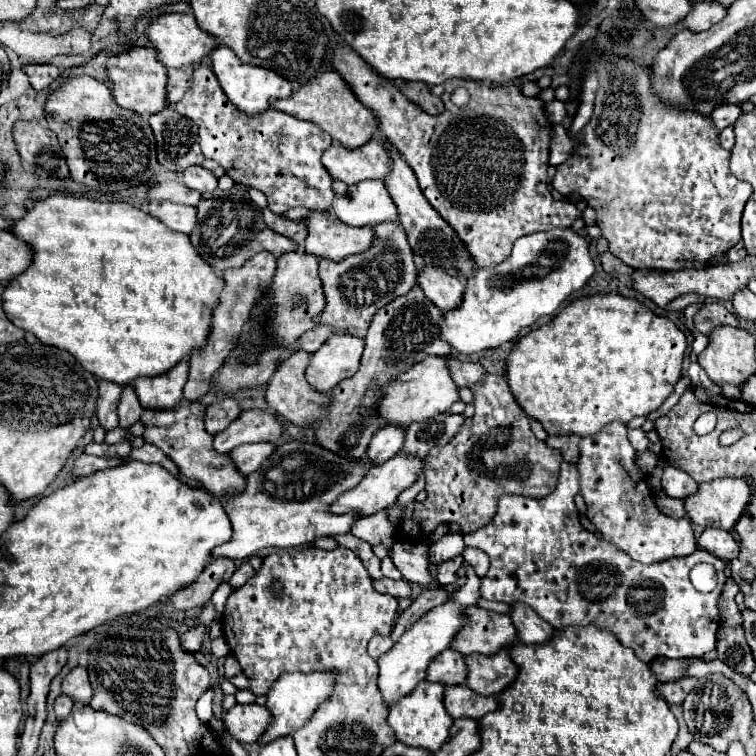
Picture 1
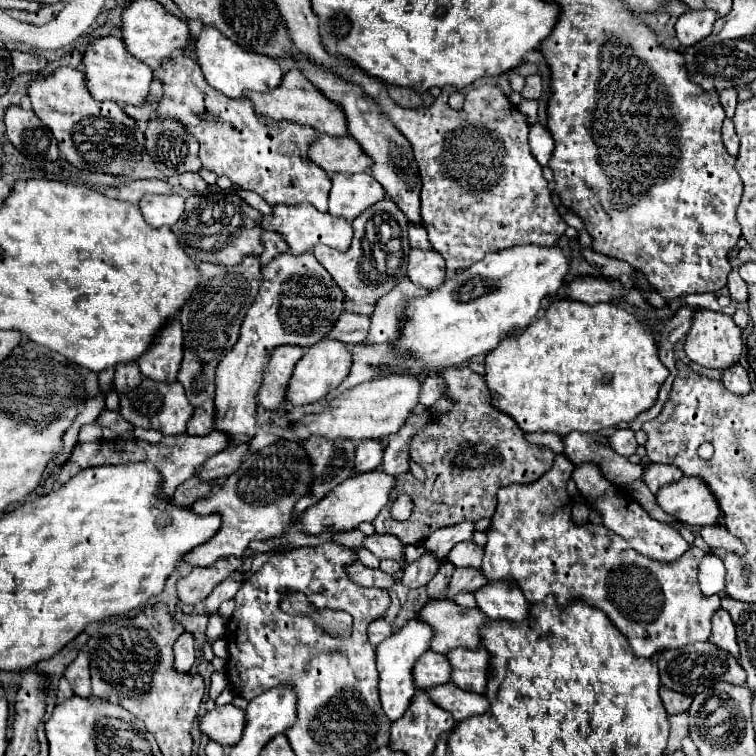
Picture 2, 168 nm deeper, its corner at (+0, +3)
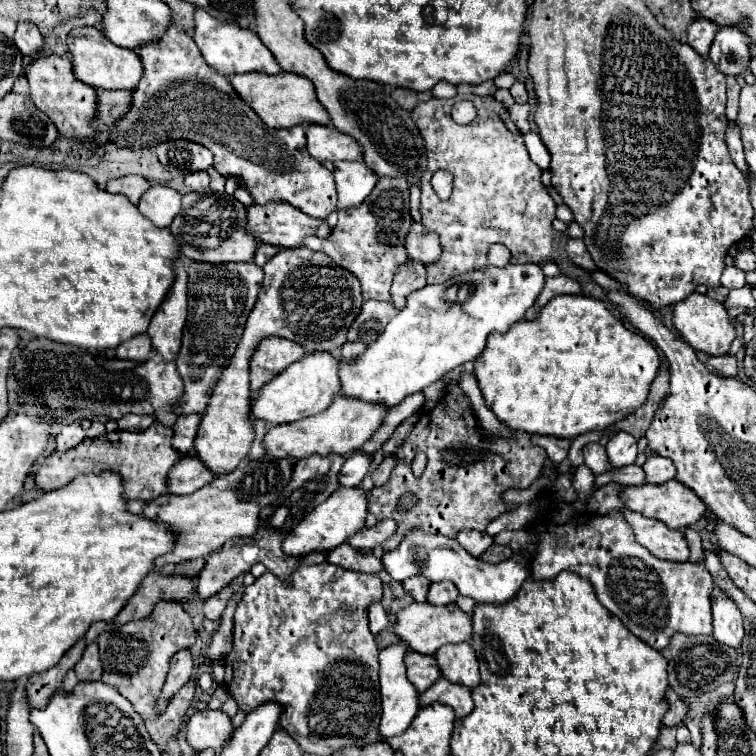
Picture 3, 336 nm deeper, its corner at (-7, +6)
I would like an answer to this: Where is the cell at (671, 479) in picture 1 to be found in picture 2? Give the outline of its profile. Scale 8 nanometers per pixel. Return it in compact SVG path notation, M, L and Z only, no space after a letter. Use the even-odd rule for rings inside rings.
M649 463L643 469L643 479L647 483L647 487L651 489L651 493L657 493L663 485L667 483L675 483L679 481L683 475L675 465L661 465L661 463Z

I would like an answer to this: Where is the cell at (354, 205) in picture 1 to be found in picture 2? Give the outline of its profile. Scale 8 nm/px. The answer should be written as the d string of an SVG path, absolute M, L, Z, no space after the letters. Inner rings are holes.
M333 173L333 187L329 193L329 213L353 221L365 207L383 199L383 187L373 179L371 173Z

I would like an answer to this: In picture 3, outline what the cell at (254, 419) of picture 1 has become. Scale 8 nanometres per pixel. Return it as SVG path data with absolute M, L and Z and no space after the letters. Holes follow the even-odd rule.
M154 422L148 430L144 432L126 432L126 430L116 430L116 432L106 432L98 438L86 438L84 442L80 442L76 448L68 450L68 452L52 452L50 456L46 456L40 464L40 468L36 470L36 486L42 490L56 490L68 484L68 480L72 480L76 474L84 474L84 472L100 472L100 470L114 470L118 474L122 474L124 478L124 496L132 498L140 498L140 500L156 500L164 494L168 494L168 472L180 462L180 458L186 458L184 454L176 452L176 448L172 448L172 430Z

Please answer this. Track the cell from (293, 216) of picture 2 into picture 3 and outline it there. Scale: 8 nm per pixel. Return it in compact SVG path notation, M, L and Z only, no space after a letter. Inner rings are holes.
M268 202L264 206L260 204L252 204L248 208L248 224L246 230L252 232L254 238L264 240L268 244L276 244L282 248L298 248L306 236L320 236L320 238L328 238L330 236L330 226L326 220L316 220L314 216L308 216L304 212L300 212L298 208L292 208L292 204L284 204L284 202Z

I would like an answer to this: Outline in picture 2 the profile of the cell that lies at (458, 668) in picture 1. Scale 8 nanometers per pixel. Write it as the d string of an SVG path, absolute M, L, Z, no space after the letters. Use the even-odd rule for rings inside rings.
M425 651L413 665L413 683L415 689L431 689L449 681L449 661L441 653Z

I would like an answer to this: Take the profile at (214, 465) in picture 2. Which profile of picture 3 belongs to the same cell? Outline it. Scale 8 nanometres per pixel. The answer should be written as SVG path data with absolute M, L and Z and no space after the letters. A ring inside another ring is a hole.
M188 456L172 468L168 486L172 494L192 494L198 488L210 484L214 478L216 476L212 476L212 472L208 472L208 468L204 468L204 464L196 460L196 456Z

